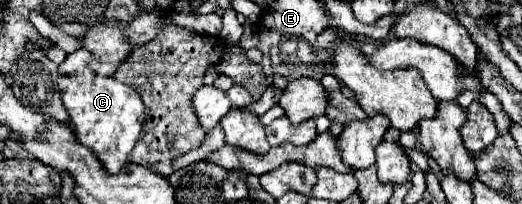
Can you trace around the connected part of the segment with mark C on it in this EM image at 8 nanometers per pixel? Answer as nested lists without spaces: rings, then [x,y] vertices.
[[[82,48],[68,54],[58,66],[58,88],[76,142],[90,148],[108,174],[116,174],[128,162],[128,154],[140,138],[144,124],[144,104],[134,88],[118,82],[116,78],[96,76],[88,66],[90,58],[92,54]]]

